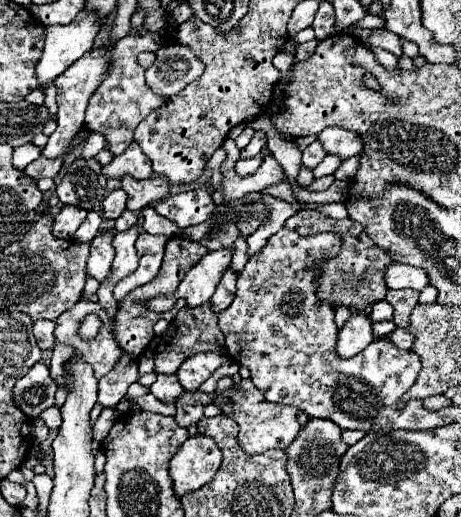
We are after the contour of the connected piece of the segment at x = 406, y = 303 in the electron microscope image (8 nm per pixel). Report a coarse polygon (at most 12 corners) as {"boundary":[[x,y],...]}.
{"boundary":[[414,289],[388,291],[394,323],[410,325],[410,313],[418,305]]}

